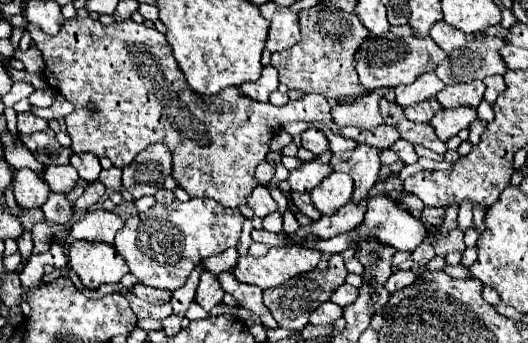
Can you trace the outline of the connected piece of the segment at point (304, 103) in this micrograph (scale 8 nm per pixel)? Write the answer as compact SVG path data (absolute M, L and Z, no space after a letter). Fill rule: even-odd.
M73 18L67 20L57 36L47 36L45 32L37 30L37 26L29 24L29 34L35 40L37 48L43 54L45 70L43 76L51 88L57 88L69 102L77 106L77 112L67 116L67 134L71 136L73 152L91 152L95 156L109 158L117 168L129 166L139 152L143 152L151 144L165 144L173 156L173 172L177 186L181 186L189 196L197 198L213 198L225 208L239 208L247 204L251 190L257 186L253 174L259 162L265 160L269 152L271 138L281 132L285 124L291 122L321 122L333 134L351 138L359 144L369 144L375 148L389 148L395 140L401 138L399 130L389 124L379 124L371 130L357 128L357 126L337 126L331 118L331 108L327 98L321 94L309 94L295 102L287 102L283 108L273 106L269 102L257 102L241 94L237 86L229 86L217 96L203 96L195 94L183 72L179 70L171 48L167 46L165 34L157 32L155 28L137 24L133 20L113 22L103 26L99 20L93 18ZM93 104L97 114L91 114L87 106Z

